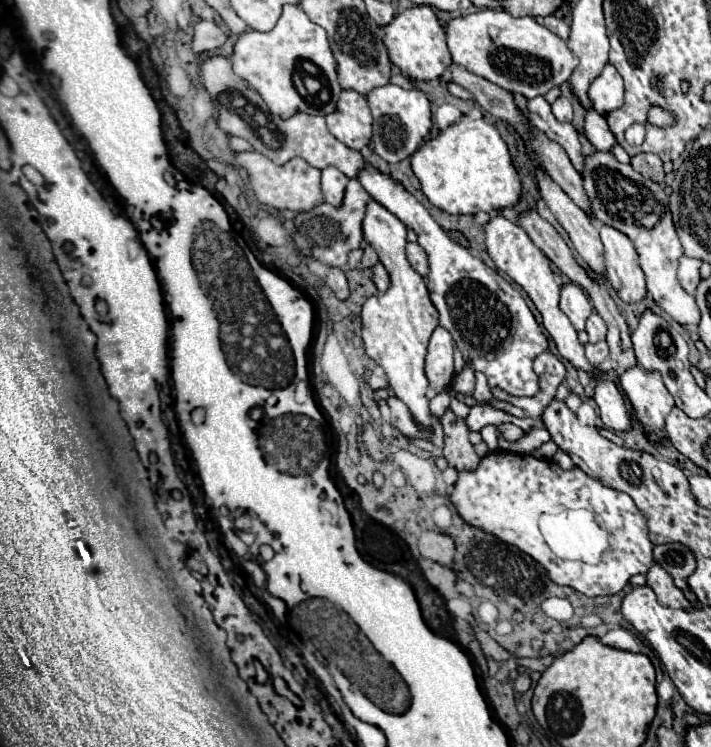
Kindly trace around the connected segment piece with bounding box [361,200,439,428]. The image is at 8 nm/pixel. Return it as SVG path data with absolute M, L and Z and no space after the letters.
M369 200L365 206L365 218L363 218L363 238L375 252L379 254L379 260L387 268L391 276L391 288L383 294L371 296L363 304L363 342L365 352L369 358L373 358L387 374L389 386L395 392L399 400L403 400L417 424L423 428L433 428L435 416L429 410L429 398L427 398L427 376L423 370L427 344L437 328L437 310L429 298L429 290L425 280L413 272L411 264L405 256L405 244L407 244L407 228L405 224L393 216L385 206L377 204L375 200Z

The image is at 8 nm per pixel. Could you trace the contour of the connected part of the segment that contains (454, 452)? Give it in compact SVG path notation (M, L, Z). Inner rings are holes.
M447 408L439 422L445 432L443 456L447 458L449 466L455 470L475 470L479 466L479 456L469 442L469 428L465 426L465 420L455 416L453 410Z

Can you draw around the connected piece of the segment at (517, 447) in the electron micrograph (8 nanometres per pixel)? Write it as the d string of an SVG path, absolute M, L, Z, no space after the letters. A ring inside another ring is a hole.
M535 428L531 432L527 432L521 440L517 442L507 442L503 438L499 438L499 448L505 452L517 452L517 454L533 454L537 448L551 440L551 436L546 429Z

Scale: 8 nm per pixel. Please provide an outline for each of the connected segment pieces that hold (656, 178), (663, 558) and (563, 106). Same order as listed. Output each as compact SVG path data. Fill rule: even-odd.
M637 154L631 158L631 166L643 174L645 178L653 180L653 182L663 182L665 172L663 172L663 162L659 156L653 154Z
M661 544L653 548L653 558L657 564L661 564L667 574L673 578L675 586L685 590L687 578L695 570L695 558L691 550L683 544Z
M559 96L555 102L553 102L553 114L557 120L561 122L571 122L573 118L573 108L571 108L571 100L567 100L565 96Z

